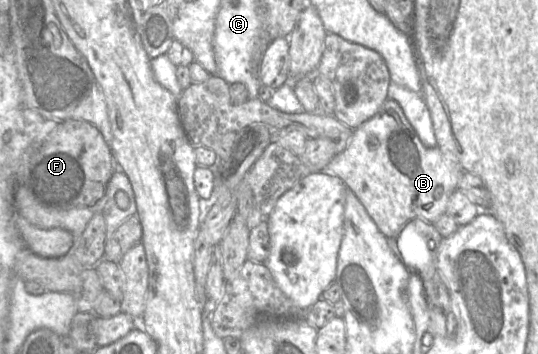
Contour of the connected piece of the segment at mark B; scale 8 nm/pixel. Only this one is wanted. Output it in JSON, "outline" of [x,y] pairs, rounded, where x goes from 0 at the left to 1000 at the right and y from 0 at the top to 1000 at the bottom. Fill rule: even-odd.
{"outline":[[[719,277],[699,325],[658,364],[643,418],[625,435],[595,486],[630,500],[660,548],[708,658],[719,672],[732,672],[768,619],[803,633],[827,605],[835,556],[851,534],[859,480],[853,458],[833,429],[812,412],[790,415],[742,294]]]}

